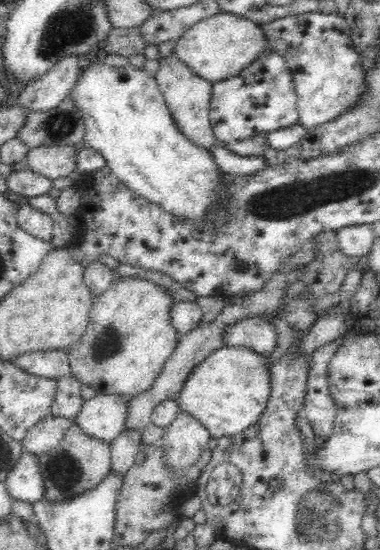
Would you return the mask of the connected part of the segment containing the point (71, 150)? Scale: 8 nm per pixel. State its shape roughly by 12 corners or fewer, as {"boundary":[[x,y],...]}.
{"boundary":[[73,145],[38,146],[26,169],[53,180],[77,171]]}

